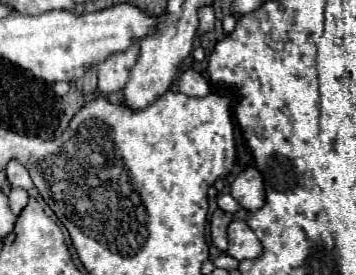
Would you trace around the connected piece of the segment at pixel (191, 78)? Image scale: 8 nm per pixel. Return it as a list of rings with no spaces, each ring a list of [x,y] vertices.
[[[187,69],[179,79],[179,91],[189,97],[205,97],[211,93],[211,85],[197,71]]]

